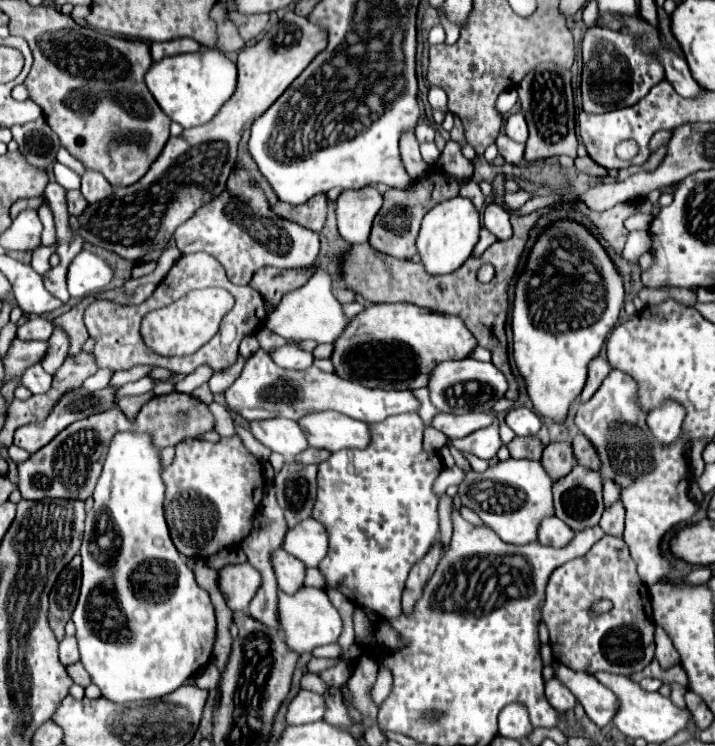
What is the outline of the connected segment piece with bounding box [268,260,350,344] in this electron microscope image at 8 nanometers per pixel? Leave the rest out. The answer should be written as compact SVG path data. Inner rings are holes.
M322 260L310 280L296 288L294 292L288 292L278 308L268 316L268 328L276 334L280 334L286 340L314 340L318 344L324 342L336 342L340 338L340 332L350 324L350 318L344 314L342 304L336 300L332 292L332 274L328 272L328 262Z

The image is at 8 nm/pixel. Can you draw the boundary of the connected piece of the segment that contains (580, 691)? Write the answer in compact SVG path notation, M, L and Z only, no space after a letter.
M554 662L554 674L562 684L570 688L570 692L578 698L578 702L582 702L586 716L598 728L612 724L612 716L616 716L616 708L618 708L616 694L604 688L592 674L574 672L560 662Z

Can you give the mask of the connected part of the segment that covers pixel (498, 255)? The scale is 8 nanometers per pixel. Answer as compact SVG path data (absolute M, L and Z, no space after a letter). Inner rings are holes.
M536 210L532 214L512 218L514 234L508 240L498 240L494 242L480 258L468 258L458 272L446 274L446 276L430 276L424 272L420 262L410 262L410 260L396 260L390 256L384 256L376 250L370 248L370 244L360 244L352 246L352 250L346 256L344 262L344 272L346 272L346 284L350 290L356 294L364 296L368 302L410 302L434 312L444 312L444 314L454 314L464 320L468 330L476 336L478 344L488 348L492 352L492 364L496 364L498 370L502 370L508 378L508 392L506 398L516 400L518 398L518 384L516 378L510 370L508 364L508 342L506 342L506 312L508 312L508 282L514 276L516 262L524 250L528 230L534 226L534 222L548 210ZM490 262L496 268L496 276L488 284L480 284L476 280L476 270L484 264Z

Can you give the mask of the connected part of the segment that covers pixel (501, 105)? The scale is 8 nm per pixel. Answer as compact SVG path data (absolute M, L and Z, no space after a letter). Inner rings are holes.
M512 88L512 90L506 90L506 92L502 92L500 96L498 96L498 102L496 102L496 108L502 112L502 114L506 114L514 104L516 104L516 100L518 100L518 92L516 92L516 88Z

